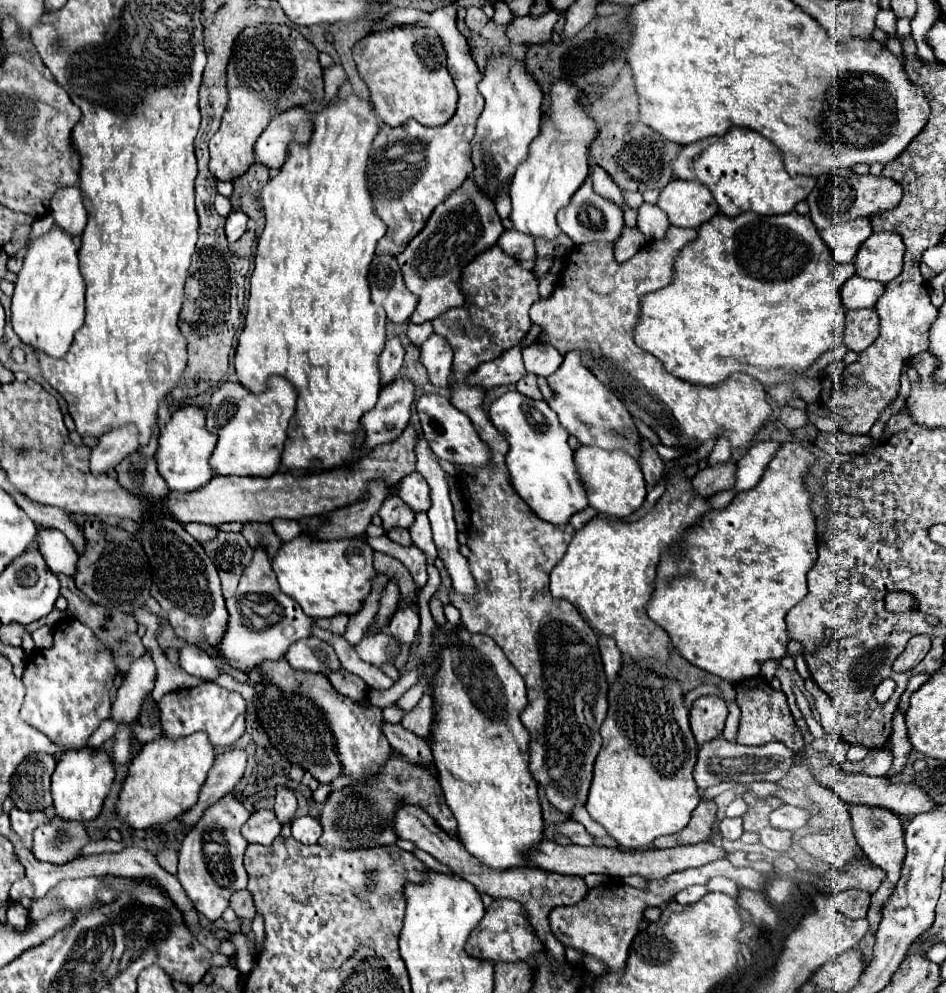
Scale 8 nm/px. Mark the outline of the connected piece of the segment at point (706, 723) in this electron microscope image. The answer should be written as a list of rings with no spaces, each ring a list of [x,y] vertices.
[[[706,695],[694,701],[690,709],[690,727],[696,741],[702,745],[714,739],[724,729],[724,721],[728,715],[726,703],[716,695]]]

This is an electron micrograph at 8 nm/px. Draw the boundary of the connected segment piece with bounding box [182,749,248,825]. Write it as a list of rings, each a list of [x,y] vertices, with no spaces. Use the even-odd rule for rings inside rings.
[[[226,749],[216,755],[216,763],[208,773],[208,779],[204,787],[200,789],[198,803],[182,815],[182,821],[186,825],[196,825],[196,821],[202,817],[202,813],[220,801],[226,793],[230,793],[236,783],[242,779],[244,769],[246,769],[248,755],[242,749]]]

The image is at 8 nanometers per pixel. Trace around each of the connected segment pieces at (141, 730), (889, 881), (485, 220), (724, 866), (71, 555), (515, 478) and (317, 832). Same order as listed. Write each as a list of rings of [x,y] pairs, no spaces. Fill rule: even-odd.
[[[154,723],[154,725],[148,725],[148,727],[136,725],[136,727],[132,729],[132,733],[134,733],[134,739],[136,739],[136,741],[140,741],[140,743],[150,743],[152,739],[160,737],[162,727],[160,727],[160,723]]]
[[[852,805],[850,807],[850,815],[852,815],[852,827],[854,827],[854,835],[856,841],[860,845],[860,849],[868,855],[868,859],[872,859],[876,865],[884,867],[888,877],[884,881],[884,885],[878,889],[878,893],[872,895],[872,903],[868,909],[868,923],[870,923],[870,931],[876,933],[880,919],[882,919],[882,905],[888,901],[888,897],[892,895],[896,881],[900,879],[900,869],[906,857],[906,845],[904,845],[904,827],[902,821],[896,813],[892,813],[890,809],[882,809],[882,807],[872,807],[872,805]]]
[[[464,181],[460,189],[456,189],[450,197],[446,197],[430,215],[426,227],[420,235],[416,235],[406,251],[398,253],[398,265],[404,273],[404,281],[408,289],[420,297],[418,307],[414,309],[410,321],[424,323],[432,321],[438,315],[446,313],[452,307],[464,305],[464,293],[460,291],[460,275],[462,269],[482,251],[496,245],[498,237],[504,233],[500,217],[494,209],[494,203],[484,199],[482,193],[472,185],[472,181]]]
[[[728,859],[702,865],[700,869],[684,869],[680,873],[672,873],[664,879],[656,879],[650,883],[648,891],[640,891],[628,885],[600,885],[596,889],[590,889],[588,897],[572,907],[556,907],[550,913],[550,929],[554,937],[564,945],[572,947],[584,955],[590,955],[606,965],[608,973],[622,971],[628,959],[628,951],[632,945],[632,939],[640,931],[640,923],[644,919],[644,909],[648,907],[662,907],[668,903],[678,891],[690,887],[690,885],[704,885],[714,875],[730,877],[738,883],[738,887],[760,891],[764,887],[764,875],[750,867],[732,867]]]
[[[40,529],[38,531],[40,553],[46,559],[46,565],[54,573],[74,575],[78,553],[72,543],[58,529]]]
[[[508,391],[492,403],[490,421],[510,445],[506,465],[514,489],[524,497],[524,501],[528,501],[530,509],[542,521],[564,525],[574,513],[588,505],[588,501],[584,501],[584,489],[580,489],[580,477],[576,477],[568,433],[560,427],[556,413],[546,401],[534,401],[518,391]]]
[[[306,815],[292,819],[292,837],[304,845],[314,845],[322,835],[322,825],[318,819]]]

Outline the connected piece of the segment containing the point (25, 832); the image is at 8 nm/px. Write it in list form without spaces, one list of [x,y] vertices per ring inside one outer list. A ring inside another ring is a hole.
[[[14,807],[10,811],[10,821],[12,821],[12,831],[20,837],[26,849],[32,849],[32,833],[38,825],[50,823],[52,819],[46,817],[42,811],[20,811]]]

